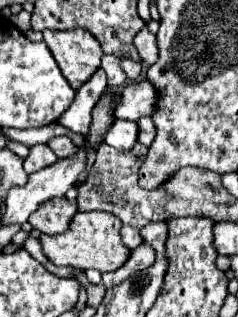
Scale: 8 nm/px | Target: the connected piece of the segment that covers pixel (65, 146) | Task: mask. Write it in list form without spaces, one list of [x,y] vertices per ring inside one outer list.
[[[66,135],[52,137],[52,141],[48,141],[48,147],[52,147],[58,153],[58,157],[66,157],[66,155],[72,155],[72,151],[76,151],[76,145]]]

